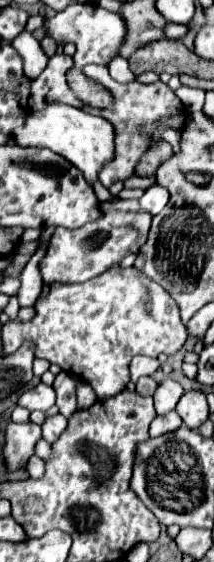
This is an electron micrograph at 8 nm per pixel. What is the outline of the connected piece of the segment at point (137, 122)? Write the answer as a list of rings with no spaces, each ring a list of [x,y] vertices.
[[[99,65],[99,77],[93,79],[97,83],[101,83],[113,97],[113,105],[107,109],[89,109],[89,113],[99,115],[103,119],[107,119],[113,129],[115,129],[115,155],[109,163],[105,163],[99,169],[99,181],[109,187],[115,181],[125,181],[127,177],[131,177],[135,173],[135,165],[139,161],[139,157],[149,149],[151,143],[151,125],[157,119],[165,119],[171,113],[179,113],[181,109],[181,101],[175,97],[175,93],[161,81],[143,85],[143,83],[117,83],[115,79],[111,79],[107,67]]]

